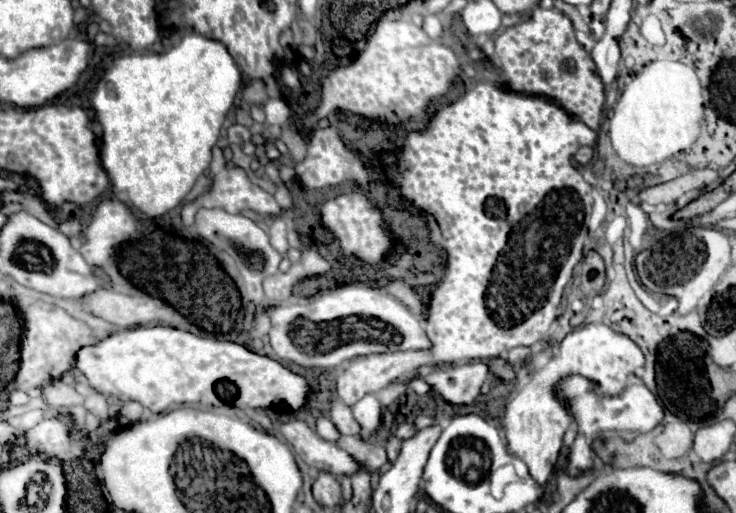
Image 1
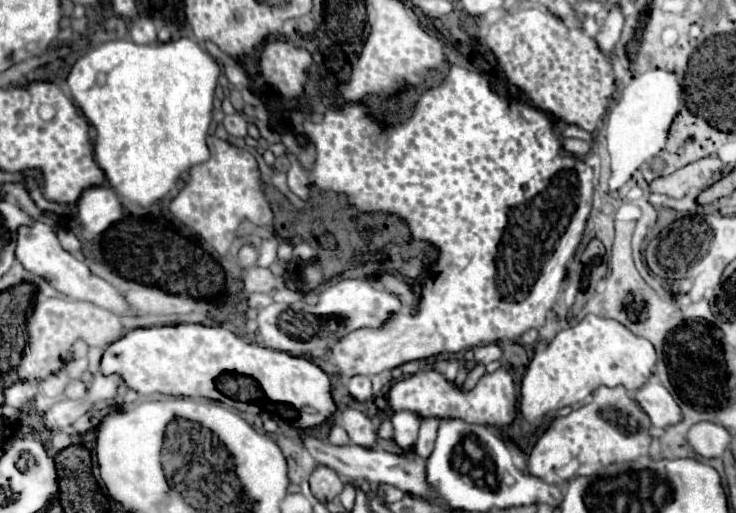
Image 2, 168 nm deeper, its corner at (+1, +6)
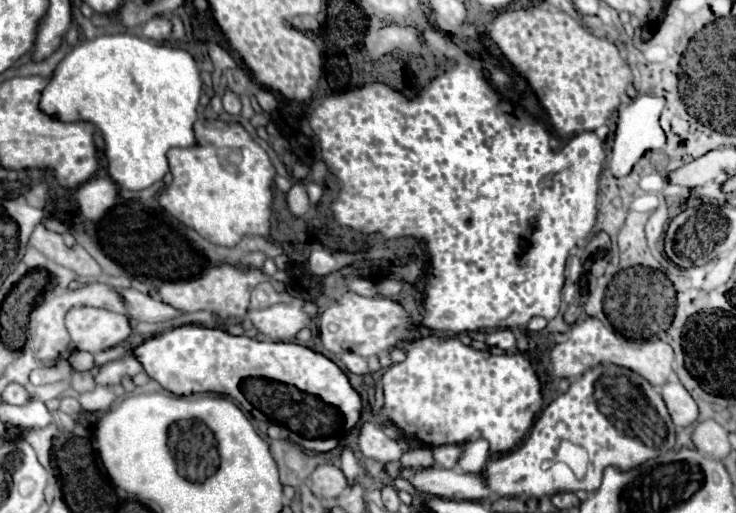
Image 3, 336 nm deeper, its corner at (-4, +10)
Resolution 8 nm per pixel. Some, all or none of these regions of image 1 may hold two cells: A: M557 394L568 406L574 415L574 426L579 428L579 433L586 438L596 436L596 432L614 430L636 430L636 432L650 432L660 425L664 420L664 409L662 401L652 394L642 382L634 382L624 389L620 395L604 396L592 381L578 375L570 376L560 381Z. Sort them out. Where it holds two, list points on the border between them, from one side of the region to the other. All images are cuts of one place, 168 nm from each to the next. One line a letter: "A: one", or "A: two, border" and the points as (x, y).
A: one

